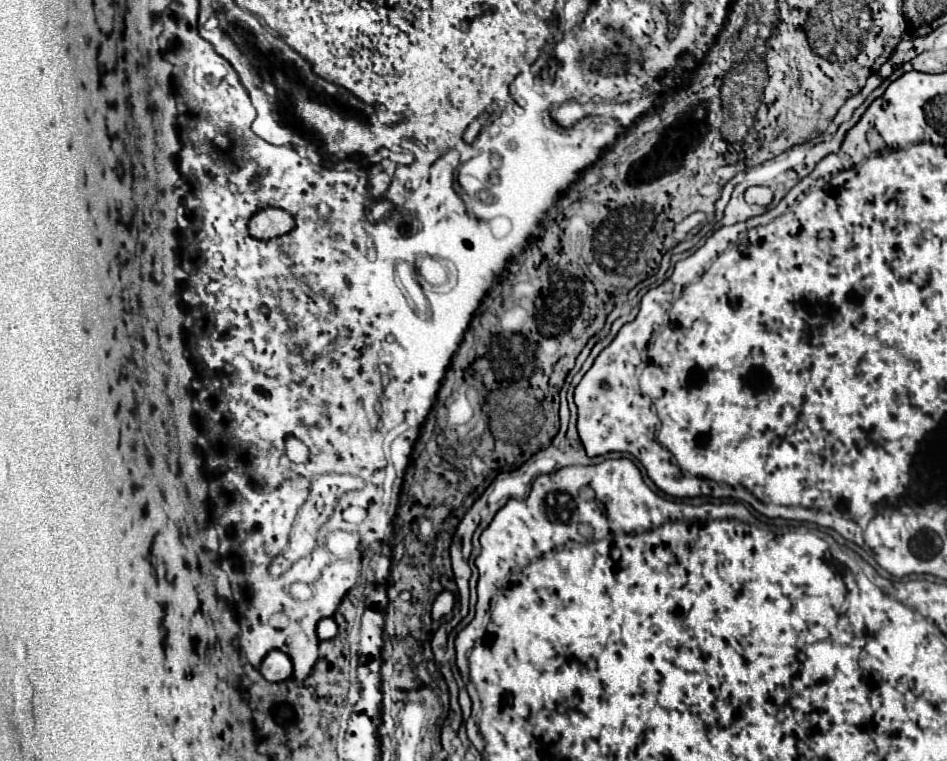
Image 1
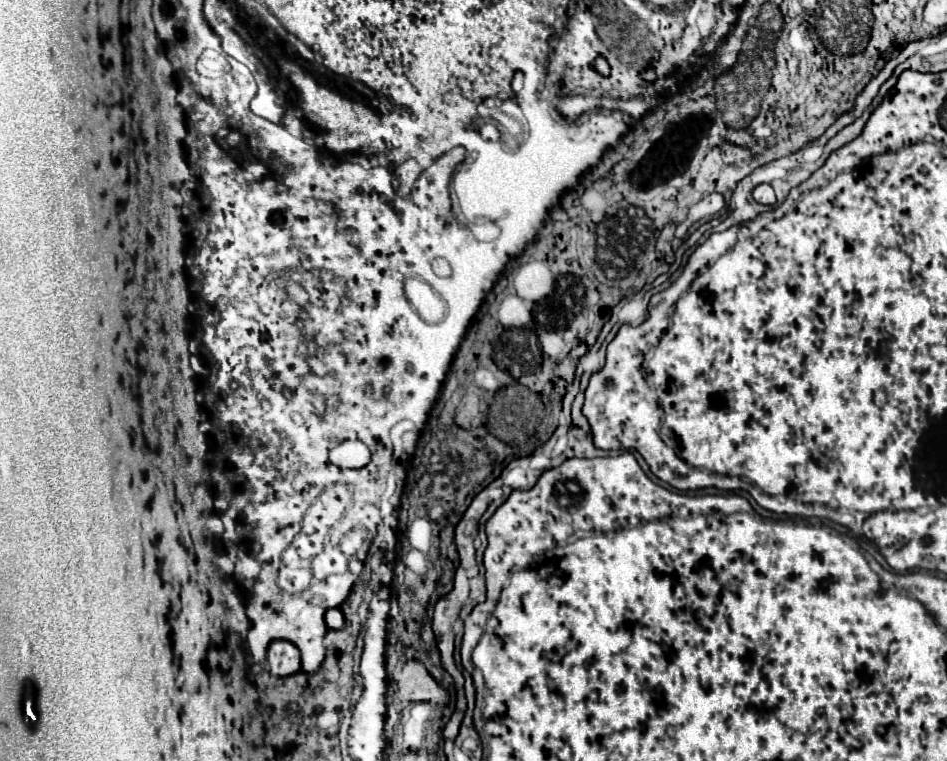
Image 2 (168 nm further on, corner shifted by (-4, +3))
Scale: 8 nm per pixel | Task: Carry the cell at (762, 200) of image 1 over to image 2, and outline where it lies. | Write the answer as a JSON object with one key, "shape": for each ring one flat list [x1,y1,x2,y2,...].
{"shape":[[759,184,759,186,753,190,753,198,755,198,759,204,775,206,775,192,773,192,771,186,767,186,767,184]]}

